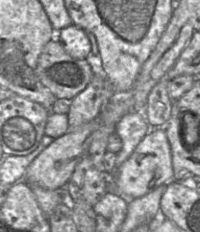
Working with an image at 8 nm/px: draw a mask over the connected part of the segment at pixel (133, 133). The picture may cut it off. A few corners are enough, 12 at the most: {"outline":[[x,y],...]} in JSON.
{"outline":[[143,112],[128,113],[115,126],[122,141],[114,172],[149,131]]}

